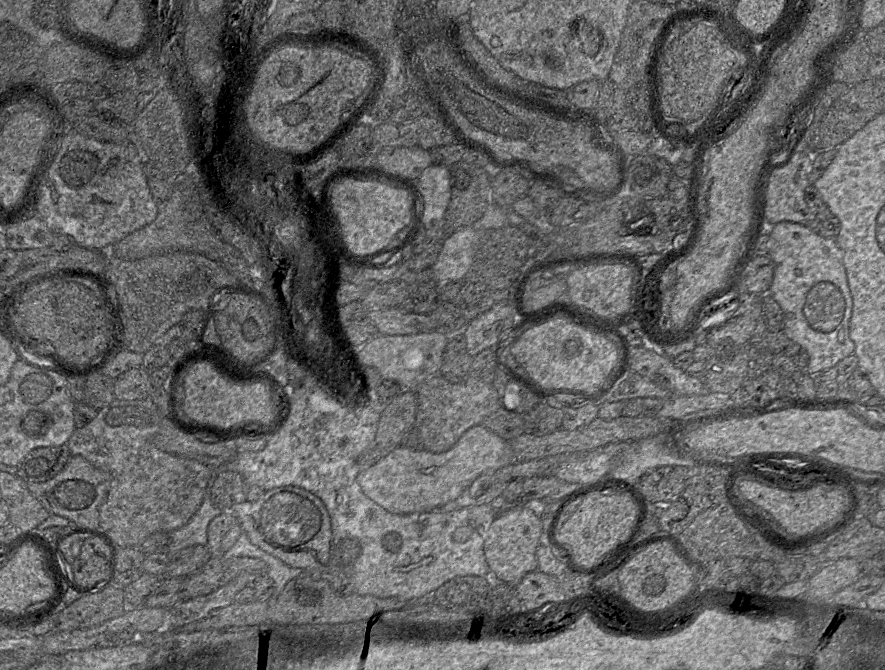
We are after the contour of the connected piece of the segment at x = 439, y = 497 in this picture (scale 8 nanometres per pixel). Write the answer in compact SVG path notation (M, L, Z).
M483 424L473 426L447 451L434 453L425 449L398 446L385 457L357 475L357 483L372 501L394 514L438 510L456 499L486 471L494 471L515 462L510 441Z

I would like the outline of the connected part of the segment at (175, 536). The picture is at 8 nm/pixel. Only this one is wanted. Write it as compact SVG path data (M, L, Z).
M208 488L199 509L191 519L182 527L167 532L169 534L168 551L157 553L167 553L170 561L171 555L181 549L193 545L207 545L208 526L221 513L222 511L212 503Z

